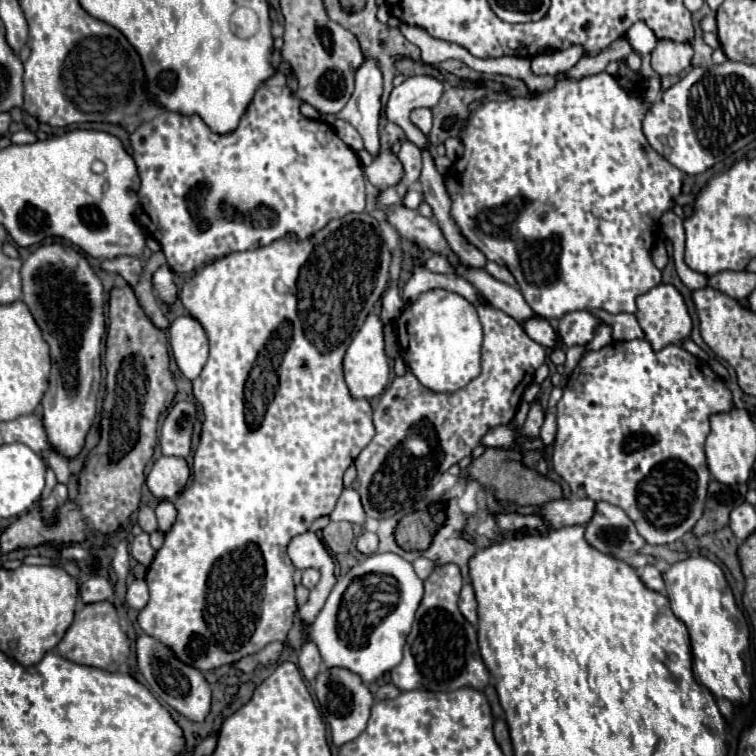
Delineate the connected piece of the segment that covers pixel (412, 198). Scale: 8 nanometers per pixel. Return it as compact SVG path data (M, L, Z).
M409 189L407 195L405 195L405 199L403 199L403 205L405 205L405 207L411 207L411 209L417 209L421 203L423 203L423 195L421 195L421 191L417 191L417 189Z

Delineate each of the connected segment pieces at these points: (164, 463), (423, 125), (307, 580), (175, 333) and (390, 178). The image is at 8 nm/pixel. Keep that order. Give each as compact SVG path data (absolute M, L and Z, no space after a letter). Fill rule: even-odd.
M161 457L155 461L149 477L147 477L147 485L151 489L151 493L159 499L177 499L177 495L181 493L181 489L187 485L189 481L189 465L183 457Z
M413 109L413 111L411 111L411 121L413 121L425 135L429 135L431 123L433 123L431 109Z
M303 569L301 575L303 575L303 577L301 577L301 583L303 583L303 587L307 587L307 589L313 589L313 587L319 583L319 571L317 571L317 569Z
M181 315L171 323L169 339L181 373L191 381L199 377L209 355L209 341L201 323L191 315Z
M383 149L381 155L377 155L377 159L371 161L371 165L365 165L363 171L369 183L375 185L377 189L387 189L391 185L397 185L403 177L401 161L387 149Z

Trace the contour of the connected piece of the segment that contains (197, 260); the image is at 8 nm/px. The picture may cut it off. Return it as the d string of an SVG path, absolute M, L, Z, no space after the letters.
M261 85L255 91L253 101L245 109L245 115L241 117L241 123L229 135L217 135L217 133L209 131L209 127L205 125L205 121L199 115L183 115L183 113L173 113L173 111L165 111L163 115L141 123L131 133L133 157L135 157L135 163L139 167L139 175L141 175L141 187L139 187L139 211L141 213L139 213L139 221L159 241L171 271L191 273L197 267L211 263L213 259L225 257L233 251L247 251L247 249L257 249L259 245L269 245L275 239L281 239L283 235L287 235L291 231L297 233L299 239L307 239L313 233L317 233L319 229L323 229L331 219L341 219L347 213L357 213L357 163L359 163L357 153L351 147L347 147L335 135L331 125L327 125L325 121L303 117L299 113L299 103L301 101L297 97L293 97L287 87L285 87L283 93L273 93L269 87Z

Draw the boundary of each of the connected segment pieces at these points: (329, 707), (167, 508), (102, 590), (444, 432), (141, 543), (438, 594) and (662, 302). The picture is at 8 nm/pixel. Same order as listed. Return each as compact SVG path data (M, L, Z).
M321 667L315 679L315 697L321 705L321 713L325 715L331 727L331 737L335 745L353 741L357 735L365 731L369 721L369 711L373 705L373 695L367 689L367 685L361 683L361 679L357 679L357 675L345 671L343 667Z
M161 501L157 507L155 507L155 513L157 513L157 523L159 523L159 529L161 531L169 531L169 527L175 523L177 519L177 509L171 501Z
M91 575L85 583L81 583L79 587L79 599L83 603L97 603L97 601L105 601L113 595L113 587L111 583L103 577L103 575Z
M479 305L477 307L485 341L483 341L483 361L481 361L481 373L469 381L467 387L455 391L455 393L433 393L425 389L417 377L407 371L403 377L395 377L393 383L385 389L383 397L379 399L377 409L373 411L373 425L375 425L375 437L371 443L361 451L361 455L355 459L355 467L359 471L359 495L361 503L365 507L367 517L385 519L393 517L397 513L409 513L415 503L419 503L425 497L425 489L431 485L431 481L445 473L451 465L459 463L463 457L471 455L471 451L479 445L481 437L497 425L505 425L513 421L517 407L521 403L523 391L531 385L531 377L539 365L545 363L545 349L531 341L523 327L503 311L499 311L493 305Z
M141 533L133 539L131 543L131 555L135 561L139 561L141 565L149 565L153 561L153 555L155 555L155 549L149 545L149 535L147 533Z
M455 563L437 565L431 571L431 575L425 579L425 595L417 609L413 629L407 635L403 661L397 667L393 667L393 671L391 671L391 683L399 691L411 691L411 689L457 691L461 687L473 687L477 691L483 691L489 685L489 671L487 671L487 667L479 655L479 647L477 647L477 629L471 623L467 623L467 619L461 615L461 611L457 607L461 587L463 587L463 577Z
M659 283L653 289L649 289L645 295L639 295L635 317L639 321L639 327L643 329L643 339L651 343L653 351L659 351L661 347L667 345L683 345L683 341L691 337L693 321L685 297L671 283Z

